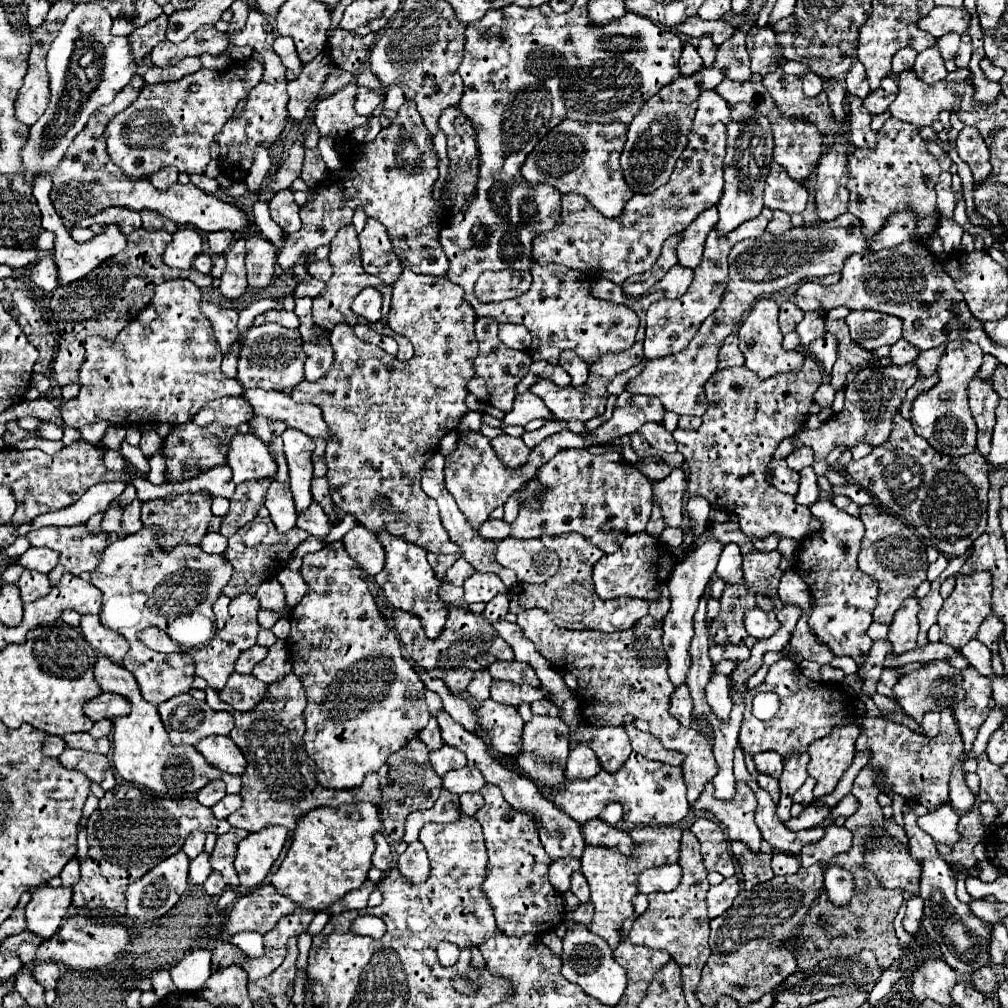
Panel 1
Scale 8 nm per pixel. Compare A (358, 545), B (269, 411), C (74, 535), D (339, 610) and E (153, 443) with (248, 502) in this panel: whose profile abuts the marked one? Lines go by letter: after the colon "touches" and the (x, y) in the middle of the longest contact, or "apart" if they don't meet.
A: apart
B: apart
C: apart
D: apart
E: apart

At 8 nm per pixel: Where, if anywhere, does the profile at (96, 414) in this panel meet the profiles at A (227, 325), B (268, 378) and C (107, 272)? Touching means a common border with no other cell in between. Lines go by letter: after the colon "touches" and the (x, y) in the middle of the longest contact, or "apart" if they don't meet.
A: touches (210, 325)
B: touches (241, 383)
C: touches (97, 337)

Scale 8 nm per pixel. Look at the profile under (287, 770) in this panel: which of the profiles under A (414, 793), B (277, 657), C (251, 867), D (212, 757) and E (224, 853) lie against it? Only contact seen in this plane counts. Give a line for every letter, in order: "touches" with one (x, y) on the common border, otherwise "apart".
A: touches (380, 789)
B: touches (281, 679)
C: touches (270, 824)
D: touches (241, 752)
E: touches (241, 828)

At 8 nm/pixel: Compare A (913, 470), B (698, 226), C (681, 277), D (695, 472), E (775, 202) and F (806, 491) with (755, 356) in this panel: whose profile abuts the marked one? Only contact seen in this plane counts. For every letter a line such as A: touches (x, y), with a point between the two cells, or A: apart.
A: apart
B: apart
C: apart
D: touches (776, 374)
E: apart
F: apart

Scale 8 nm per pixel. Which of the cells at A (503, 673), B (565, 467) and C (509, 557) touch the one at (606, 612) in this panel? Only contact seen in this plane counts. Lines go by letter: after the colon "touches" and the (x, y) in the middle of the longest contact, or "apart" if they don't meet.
A: apart
B: touches (579, 534)
C: touches (550, 576)

